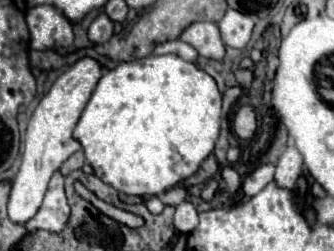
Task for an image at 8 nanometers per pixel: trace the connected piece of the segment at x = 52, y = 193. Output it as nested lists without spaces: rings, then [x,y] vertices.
[[[55,172],[49,182],[41,207],[24,227],[28,232],[39,229],[61,232],[65,228],[65,224],[69,222],[69,216],[71,216],[71,208],[65,198],[63,176],[61,176],[61,172]]]

